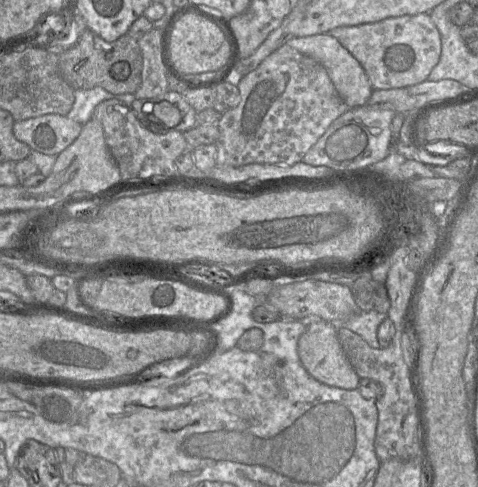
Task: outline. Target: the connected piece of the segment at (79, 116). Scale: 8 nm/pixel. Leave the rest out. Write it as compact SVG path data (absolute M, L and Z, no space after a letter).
M93 87L91 89L76 89L74 90L74 103L66 115L80 124L85 124L92 118L95 107L102 101L108 99L116 99L124 102L127 106L135 100L134 94L119 94L109 93L101 87Z

